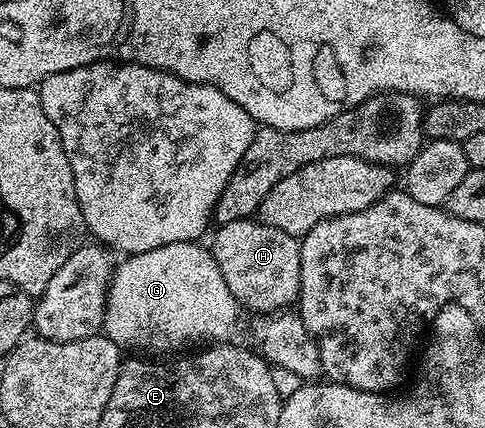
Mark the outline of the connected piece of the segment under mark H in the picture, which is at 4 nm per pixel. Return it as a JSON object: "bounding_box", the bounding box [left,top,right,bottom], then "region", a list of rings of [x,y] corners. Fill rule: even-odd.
{"bounding_box":[209,219,301,315],"region":[[[258,219],[225,223],[214,231],[215,242],[209,245],[211,254],[217,267],[221,267],[221,275],[225,275],[225,283],[229,283],[229,291],[233,291],[244,310],[252,309],[255,315],[274,315],[290,310],[298,302],[301,255],[296,238]]]}

